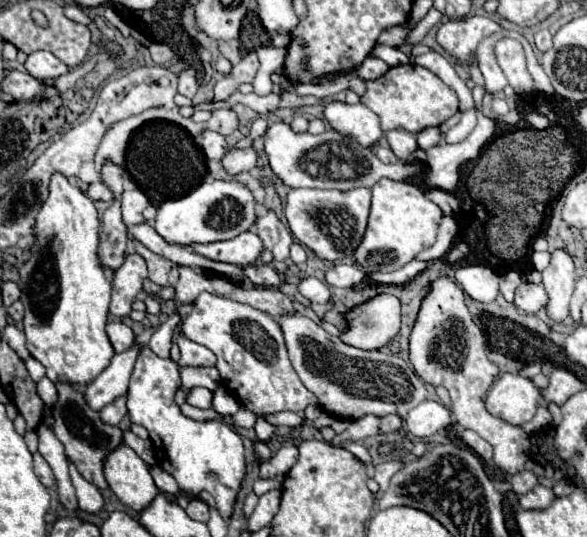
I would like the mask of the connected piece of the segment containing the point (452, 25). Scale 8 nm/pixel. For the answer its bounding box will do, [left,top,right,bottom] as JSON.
[436,16,502,64]

